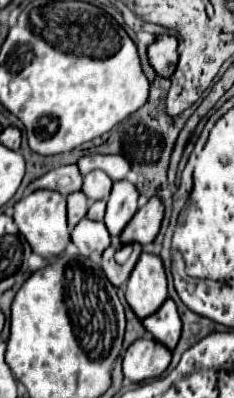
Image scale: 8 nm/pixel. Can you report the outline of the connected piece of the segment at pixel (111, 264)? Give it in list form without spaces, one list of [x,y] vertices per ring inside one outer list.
[[[134,242],[134,252],[130,254],[130,258],[128,258],[124,264],[116,264],[116,260],[114,260],[114,256],[112,256],[112,254],[114,254],[114,248],[108,248],[108,250],[102,254],[102,270],[104,270],[106,278],[108,278],[116,288],[120,288],[122,284],[126,284],[126,280],[130,278],[130,272],[132,272],[132,268],[134,268],[140,252],[142,252],[142,246]]]

